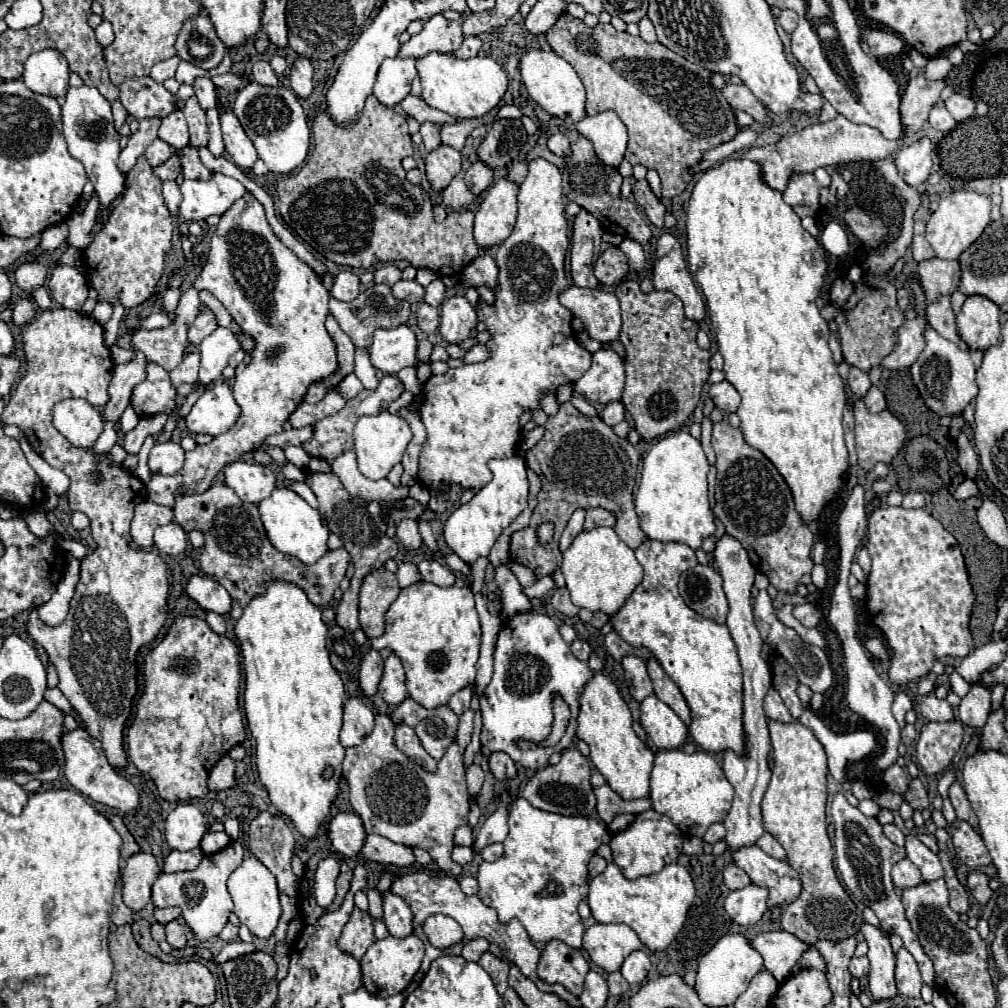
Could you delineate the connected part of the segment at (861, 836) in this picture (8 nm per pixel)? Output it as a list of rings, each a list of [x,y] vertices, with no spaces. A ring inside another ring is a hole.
[[[839,791],[833,801],[831,801],[831,817],[833,817],[833,825],[835,825],[835,863],[837,869],[843,877],[845,887],[861,901],[865,903],[869,909],[875,911],[875,915],[881,921],[881,929],[885,933],[895,933],[903,939],[905,949],[915,957],[919,971],[923,975],[923,981],[933,985],[933,963],[931,959],[923,953],[917,935],[911,931],[907,919],[905,919],[905,911],[901,905],[901,899],[897,897],[895,885],[891,883],[891,867],[905,857],[905,849],[897,847],[895,843],[891,843],[885,835],[883,829],[879,825],[877,819],[873,817],[865,817],[857,807],[851,807],[849,801],[845,799],[845,795]]]

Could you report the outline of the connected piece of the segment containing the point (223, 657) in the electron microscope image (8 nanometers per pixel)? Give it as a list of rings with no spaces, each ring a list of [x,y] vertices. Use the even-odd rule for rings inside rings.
[[[181,615],[173,621],[163,641],[145,655],[143,681],[143,693],[135,703],[135,717],[127,727],[129,761],[153,779],[165,801],[173,803],[205,797],[209,793],[207,777],[213,765],[245,739],[243,717],[239,711],[241,667],[235,643],[225,635],[211,631],[203,619]]]

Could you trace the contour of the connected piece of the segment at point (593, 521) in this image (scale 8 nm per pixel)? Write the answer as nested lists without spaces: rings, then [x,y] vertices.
[[[597,507],[597,509],[587,509],[583,531],[591,531],[595,527],[613,527],[613,525],[615,525],[615,517],[609,511]]]

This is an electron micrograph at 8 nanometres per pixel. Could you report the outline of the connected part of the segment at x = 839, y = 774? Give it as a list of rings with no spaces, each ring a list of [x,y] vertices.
[[[805,709],[803,715],[799,717],[803,725],[813,729],[815,737],[821,741],[821,745],[827,751],[827,761],[829,761],[829,773],[835,777],[839,783],[846,780],[845,767],[849,763],[861,761],[875,749],[875,737],[869,731],[853,731],[845,735],[833,733],[811,709]]]

